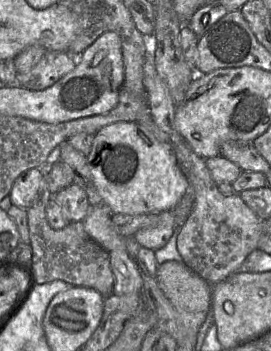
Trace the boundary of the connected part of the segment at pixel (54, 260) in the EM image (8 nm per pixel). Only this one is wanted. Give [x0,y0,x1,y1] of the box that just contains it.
[26,176,114,297]

